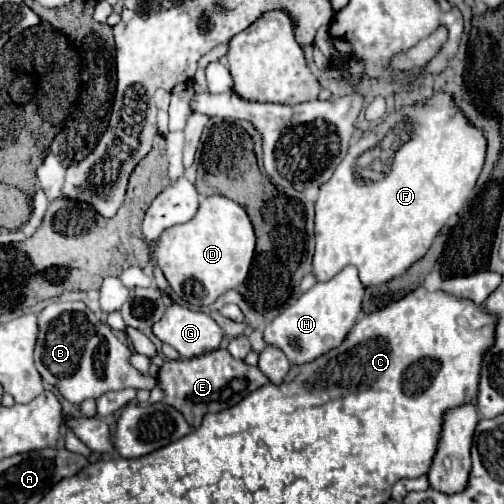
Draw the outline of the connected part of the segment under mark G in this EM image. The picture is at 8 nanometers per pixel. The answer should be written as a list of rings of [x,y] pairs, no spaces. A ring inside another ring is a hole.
[[[175,302],[153,326],[153,334],[163,344],[173,346],[181,358],[193,358],[217,350],[223,340],[223,330],[209,314]]]

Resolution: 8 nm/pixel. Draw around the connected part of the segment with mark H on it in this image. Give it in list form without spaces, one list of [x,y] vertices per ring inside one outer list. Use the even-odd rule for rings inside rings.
[[[355,266],[343,268],[337,276],[327,282],[317,282],[311,290],[307,290],[295,304],[287,306],[265,330],[263,340],[269,346],[277,346],[285,352],[291,364],[307,364],[315,358],[327,354],[343,342],[347,332],[353,328],[357,316],[361,314],[363,300],[363,284],[359,282],[359,274]]]

